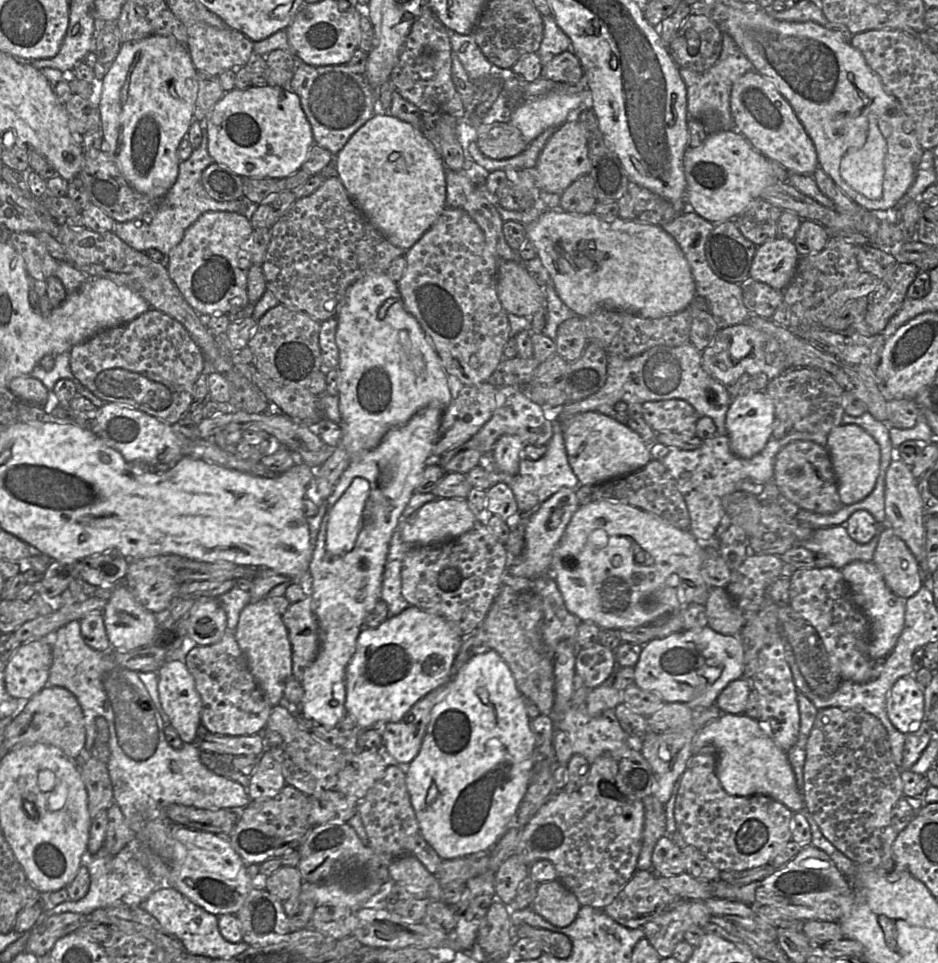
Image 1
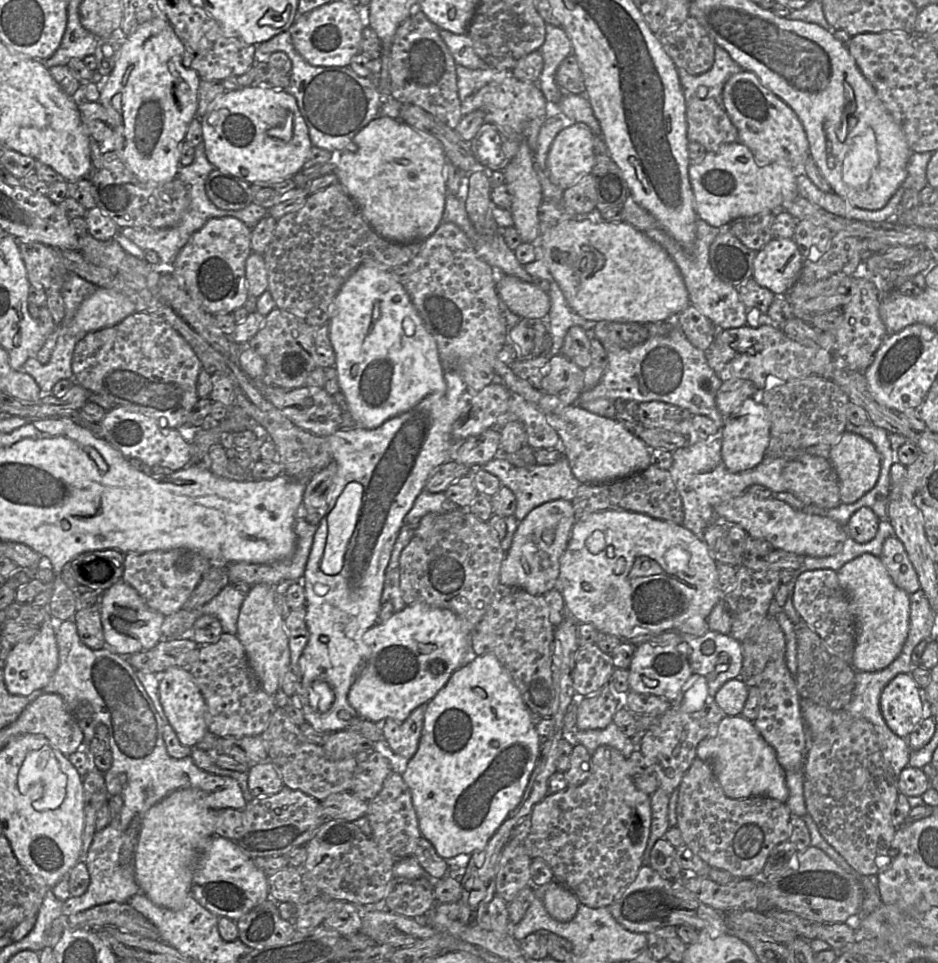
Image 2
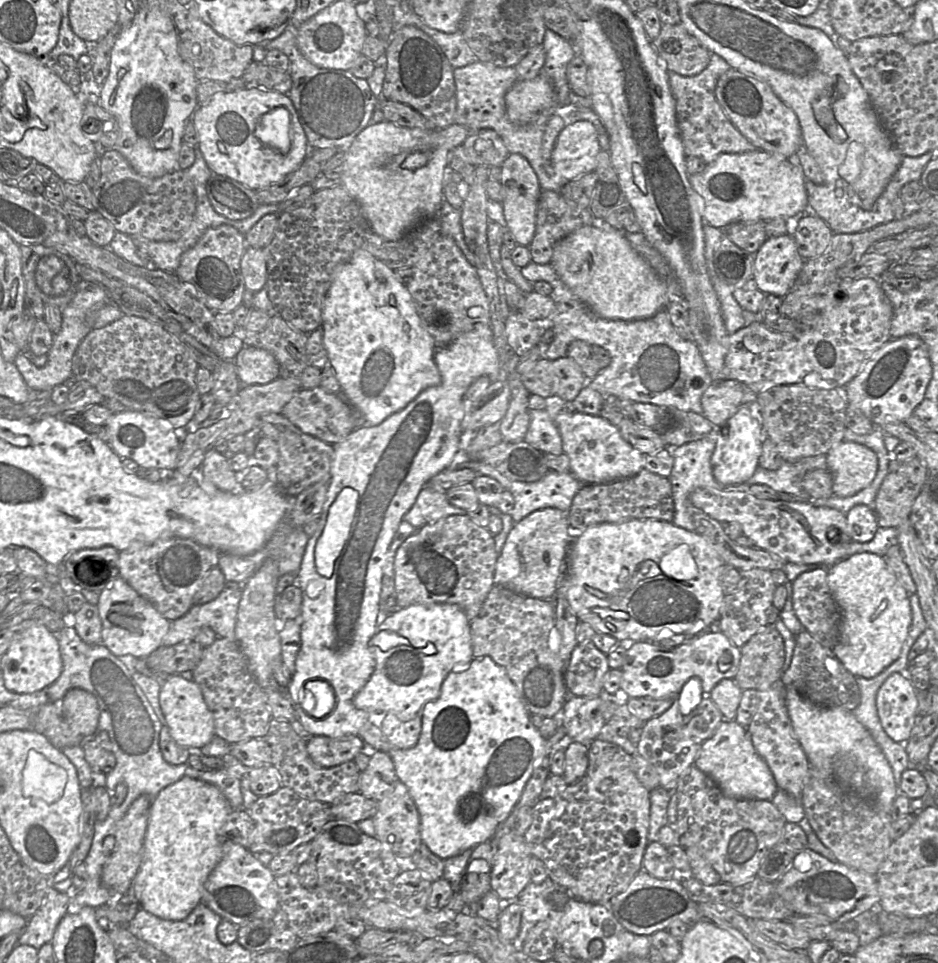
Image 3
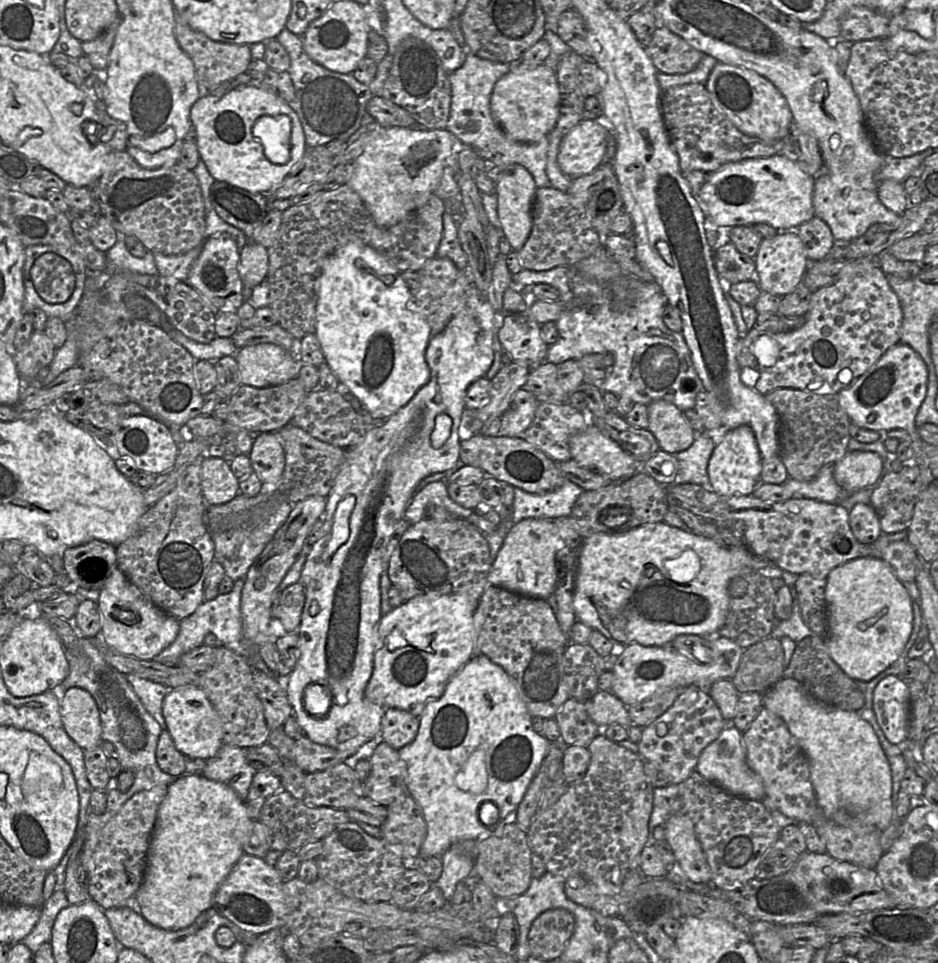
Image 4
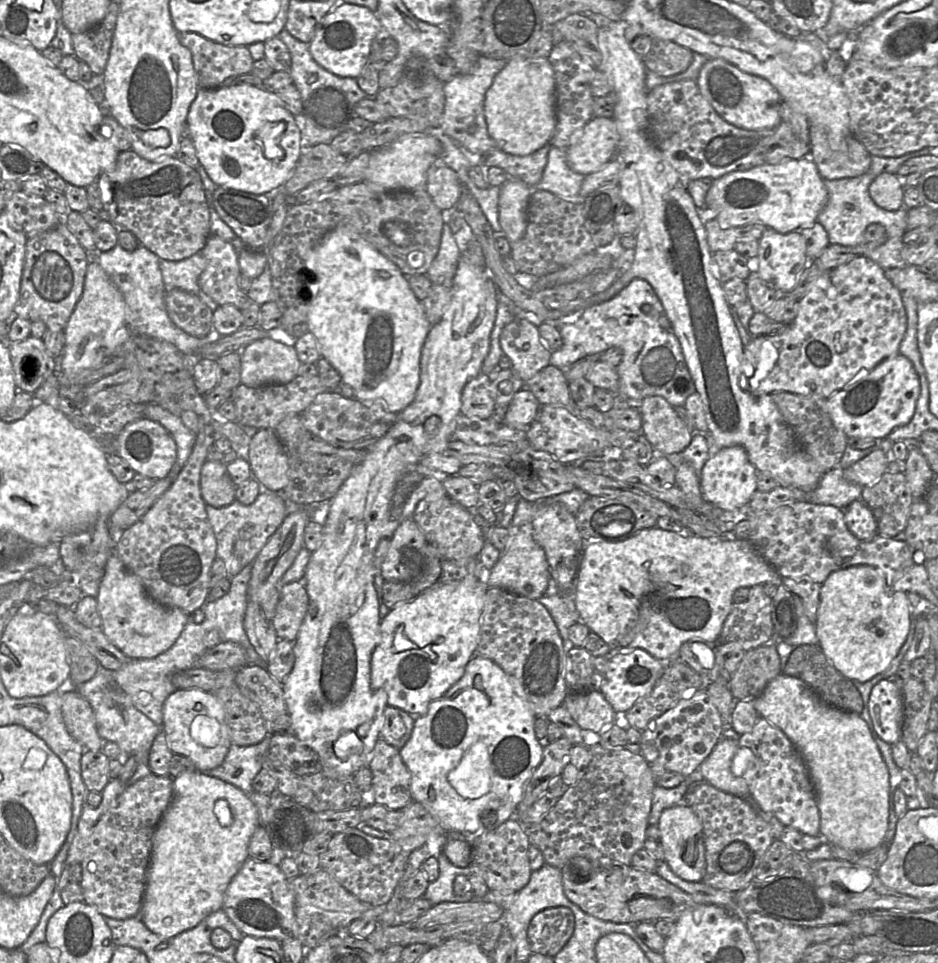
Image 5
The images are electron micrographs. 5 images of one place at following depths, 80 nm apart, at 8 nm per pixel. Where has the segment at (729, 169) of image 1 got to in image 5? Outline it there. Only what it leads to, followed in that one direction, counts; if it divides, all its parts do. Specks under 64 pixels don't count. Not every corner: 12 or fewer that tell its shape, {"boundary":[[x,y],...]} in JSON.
{"boundary":[[811,157],[730,172],[706,205],[723,229],[812,227],[828,199]]}

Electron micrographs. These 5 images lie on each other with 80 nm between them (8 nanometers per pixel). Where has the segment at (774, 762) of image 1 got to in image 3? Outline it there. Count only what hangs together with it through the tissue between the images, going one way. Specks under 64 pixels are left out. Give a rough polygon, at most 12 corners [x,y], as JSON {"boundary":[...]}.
{"boundary":[[723,720],[694,765],[729,798],[771,800],[747,728]]}

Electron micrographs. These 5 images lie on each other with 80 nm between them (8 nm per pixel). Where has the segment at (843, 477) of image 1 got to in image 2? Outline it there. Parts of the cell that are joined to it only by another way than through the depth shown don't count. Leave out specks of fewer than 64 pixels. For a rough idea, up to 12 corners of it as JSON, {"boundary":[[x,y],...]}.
{"boundary":[[845,431],[829,459],[842,503],[875,486],[880,455],[863,436]]}

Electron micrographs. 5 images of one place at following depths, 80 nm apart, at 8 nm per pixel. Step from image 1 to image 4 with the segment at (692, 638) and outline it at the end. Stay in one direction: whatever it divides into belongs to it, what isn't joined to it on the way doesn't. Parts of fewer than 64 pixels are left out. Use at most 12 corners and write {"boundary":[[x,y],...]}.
{"boundary":[[706,638],[711,660],[670,645],[625,645],[611,692],[626,706],[660,689],[696,685],[709,695],[731,680],[743,649]]}

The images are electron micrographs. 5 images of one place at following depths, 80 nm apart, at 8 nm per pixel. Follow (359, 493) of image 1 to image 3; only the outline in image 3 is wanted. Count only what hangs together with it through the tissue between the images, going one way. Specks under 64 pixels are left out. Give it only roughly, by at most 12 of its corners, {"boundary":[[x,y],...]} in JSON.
{"boundary":[[345,487],[329,509],[315,554],[316,570],[333,574],[350,532],[358,496]]}

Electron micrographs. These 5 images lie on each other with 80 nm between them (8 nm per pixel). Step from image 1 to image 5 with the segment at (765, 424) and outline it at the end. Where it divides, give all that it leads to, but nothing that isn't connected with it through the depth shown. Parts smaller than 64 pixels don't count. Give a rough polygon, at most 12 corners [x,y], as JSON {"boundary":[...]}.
{"boundary":[[743,446],[720,449],[700,476],[703,498],[744,509],[757,469]]}

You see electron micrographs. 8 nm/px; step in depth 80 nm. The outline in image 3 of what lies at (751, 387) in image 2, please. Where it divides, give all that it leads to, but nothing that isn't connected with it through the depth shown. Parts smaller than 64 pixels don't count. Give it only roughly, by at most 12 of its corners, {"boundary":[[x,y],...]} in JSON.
{"boundary":[[714,382],[703,393],[703,414],[721,427],[742,406],[748,386]]}

